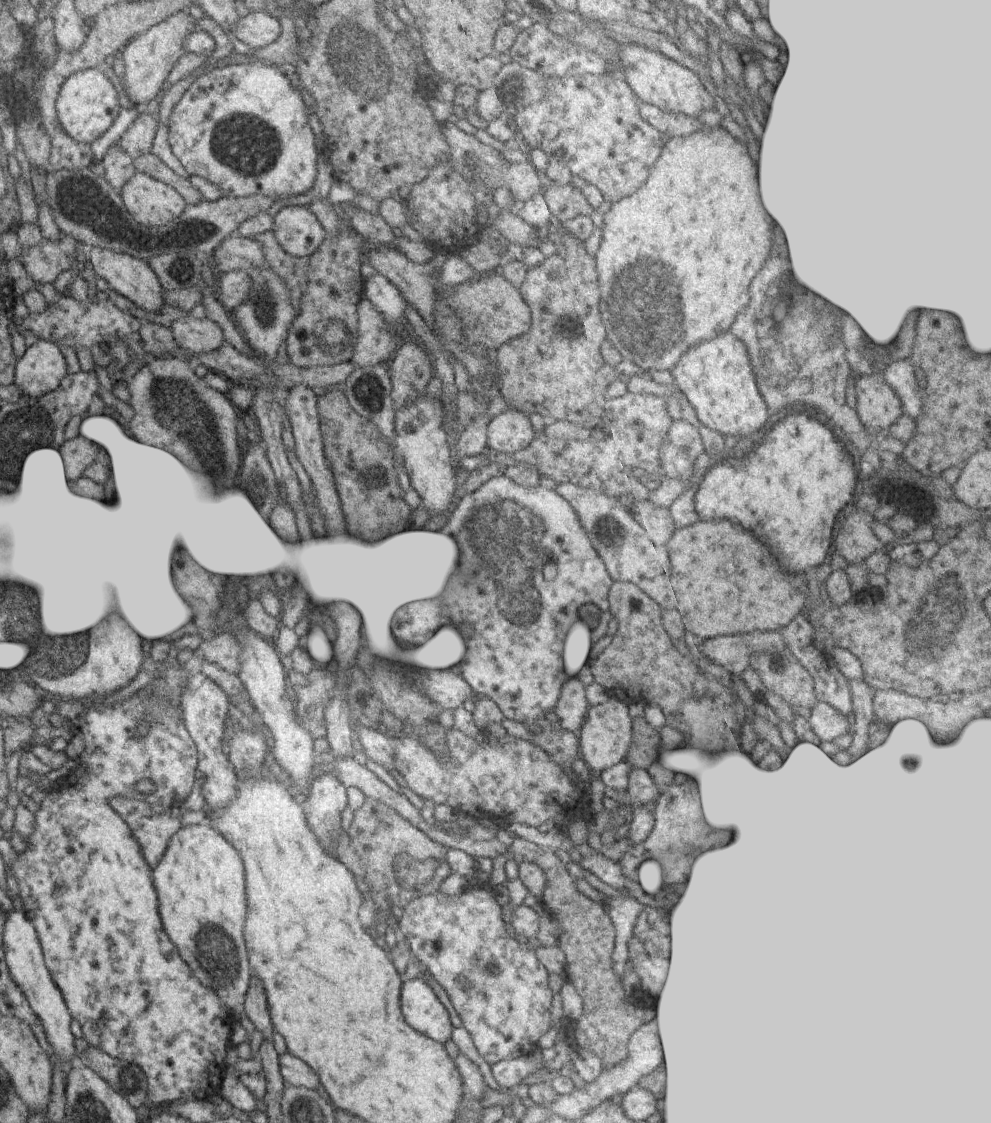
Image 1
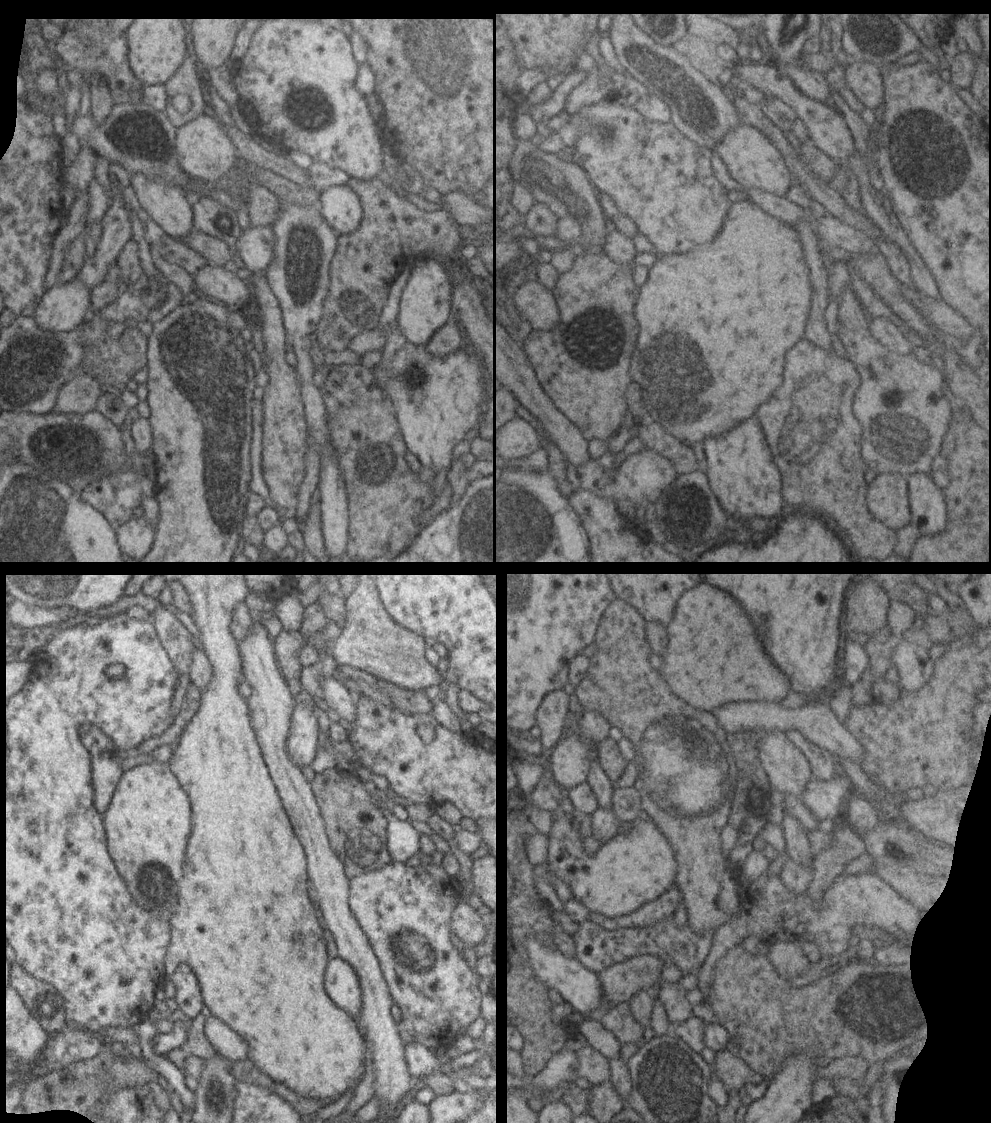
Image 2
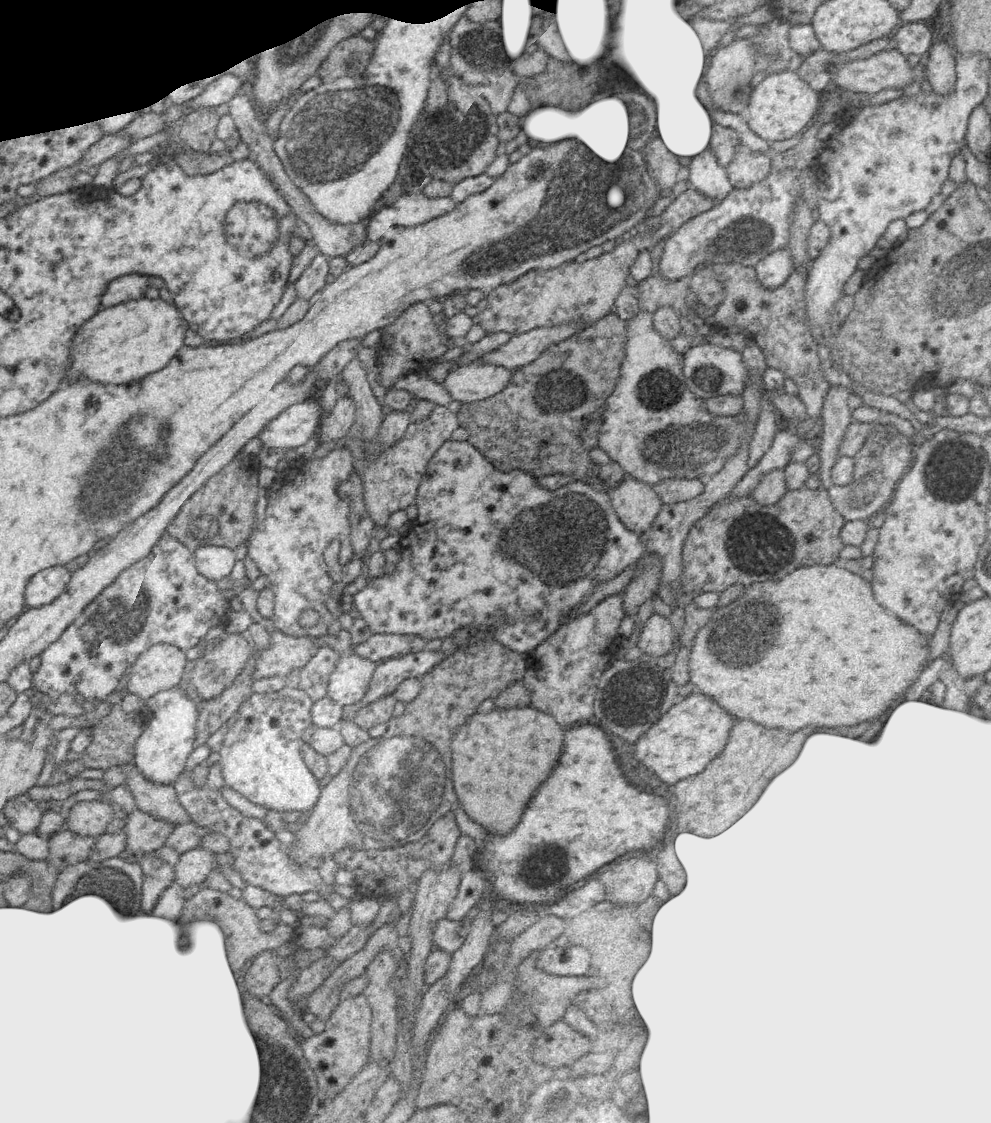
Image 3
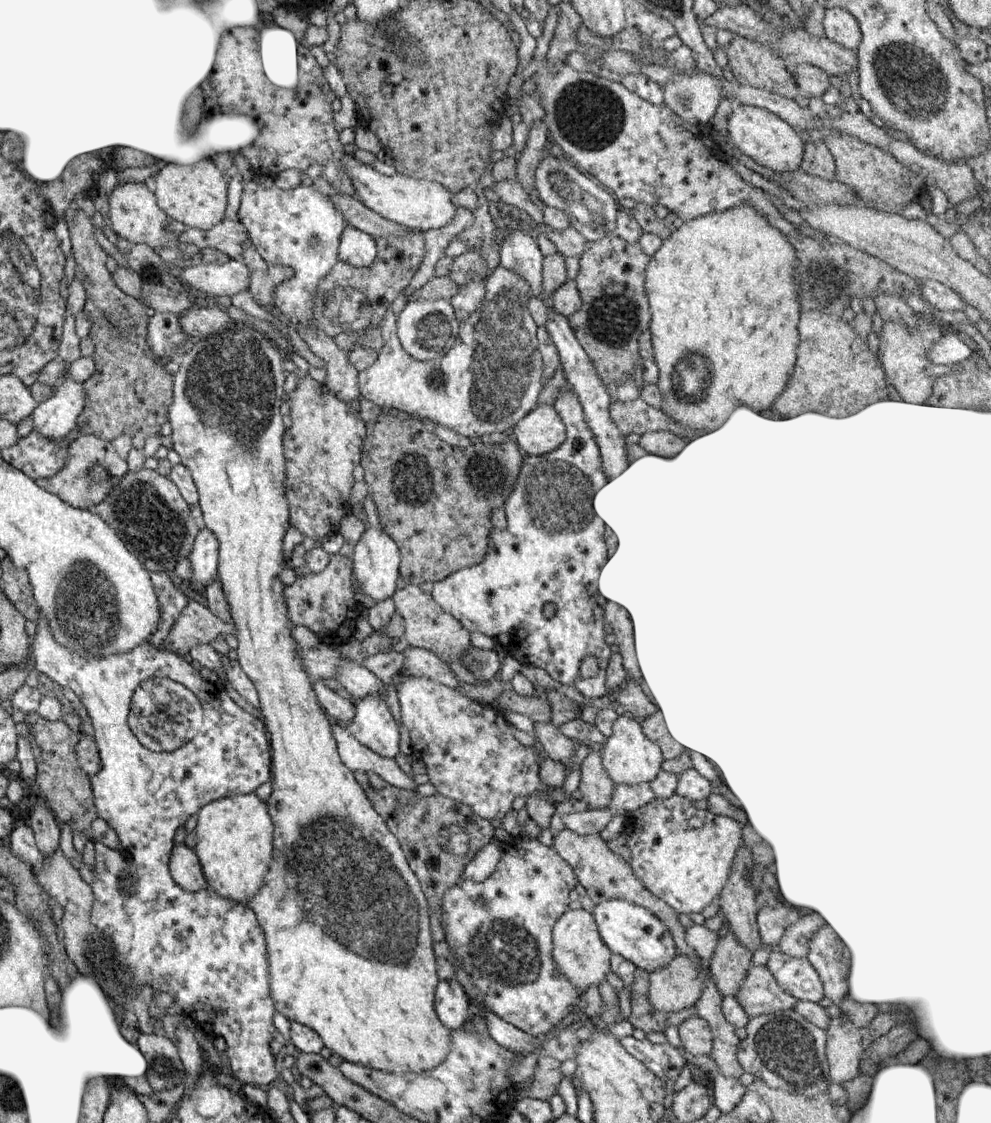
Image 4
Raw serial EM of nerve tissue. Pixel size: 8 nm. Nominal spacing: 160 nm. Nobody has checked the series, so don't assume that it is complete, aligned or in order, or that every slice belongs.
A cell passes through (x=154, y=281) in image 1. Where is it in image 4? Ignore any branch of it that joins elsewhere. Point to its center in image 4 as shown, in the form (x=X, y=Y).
(x=134, y=214)

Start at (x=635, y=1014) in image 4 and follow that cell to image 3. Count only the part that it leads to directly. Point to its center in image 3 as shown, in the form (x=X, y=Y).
(x=107, y=751)

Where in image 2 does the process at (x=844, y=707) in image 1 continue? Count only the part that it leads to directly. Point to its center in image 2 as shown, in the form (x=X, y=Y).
(x=824, y=766)

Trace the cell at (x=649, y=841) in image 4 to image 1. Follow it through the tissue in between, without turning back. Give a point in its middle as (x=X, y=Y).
(x=694, y=824)

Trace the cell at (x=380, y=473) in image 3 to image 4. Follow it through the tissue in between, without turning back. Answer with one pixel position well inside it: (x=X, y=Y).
(x=427, y=627)

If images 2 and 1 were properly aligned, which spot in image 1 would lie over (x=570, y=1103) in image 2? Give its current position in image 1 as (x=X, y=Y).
(x=656, y=1086)

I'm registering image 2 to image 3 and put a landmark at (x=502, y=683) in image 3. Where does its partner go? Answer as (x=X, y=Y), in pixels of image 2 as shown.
(x=627, y=627)

